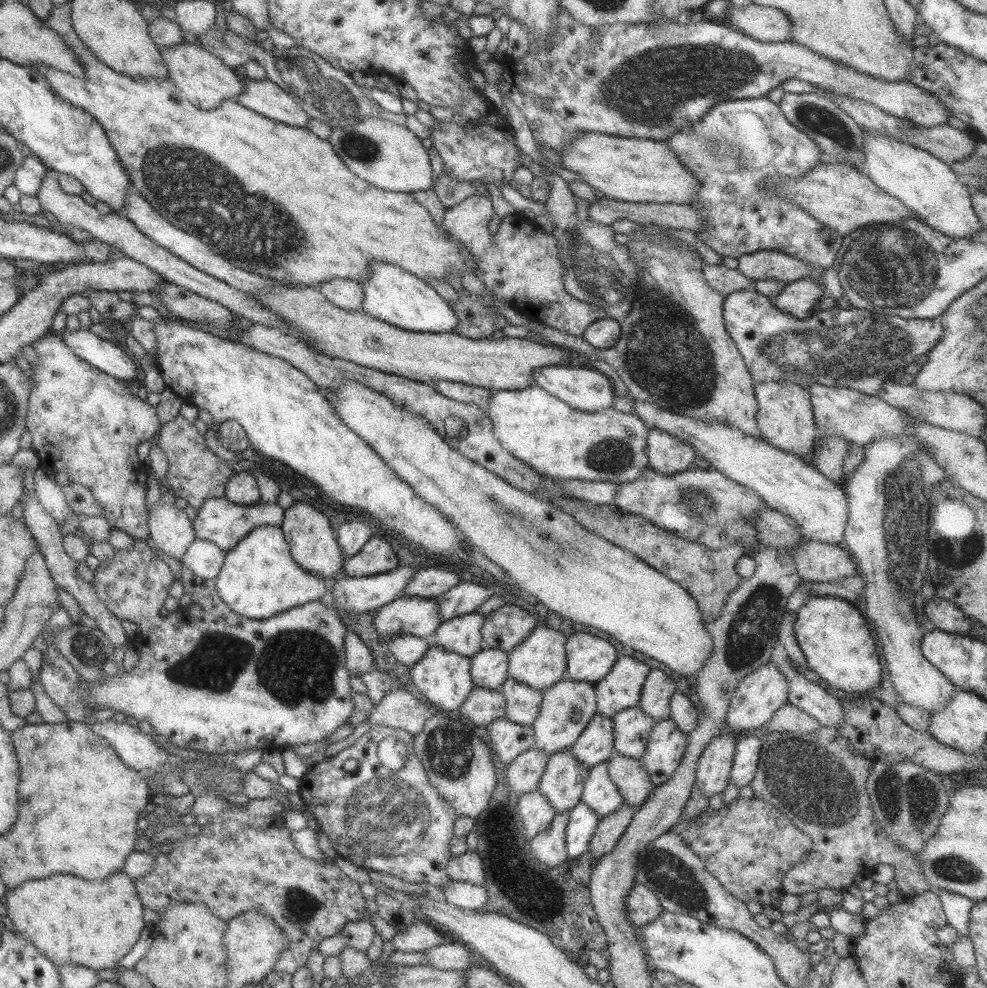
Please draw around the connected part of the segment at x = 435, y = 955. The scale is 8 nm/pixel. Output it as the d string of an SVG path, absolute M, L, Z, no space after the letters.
M461 943L440 944L431 950L424 950L423 953L426 959L421 965L432 966L438 970L462 970L473 966L470 963L471 950L466 949Z

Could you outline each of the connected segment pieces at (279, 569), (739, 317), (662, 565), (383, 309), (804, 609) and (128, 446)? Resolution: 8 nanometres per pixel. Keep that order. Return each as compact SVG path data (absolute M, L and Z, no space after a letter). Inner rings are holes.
M265 524L249 532L244 539L236 544L235 548L226 552L224 566L215 578L216 590L220 598L240 616L252 621L266 620L285 610L299 607L307 602L325 599L328 596L326 580L318 574L312 574L296 564L292 558L283 530L279 526Z
M751 288L728 295L724 299L723 316L726 330L740 350L754 382L784 379L803 387L818 383L848 387L867 396L877 396L884 379L896 376L896 372L912 364L922 354L927 355L944 334L944 325L938 319L905 319L853 306L842 309L838 304L830 310L817 310L806 320L798 320L782 312L768 296Z
M560 497L557 506L560 510L572 514L584 528L608 542L635 554L658 572L664 573L670 580L677 582L696 600L702 620L710 622L718 619L724 611L724 603L730 592L734 591L742 578L736 572L736 562L744 554L743 544L734 542L726 548L710 550L695 541L678 538L672 531L660 528L640 515L618 513L614 505L594 504L572 497Z
M372 260L370 262L370 276L359 282L360 286L364 287L362 310L369 315L408 331L425 333L454 332L457 318L456 313L450 307L450 303L442 299L440 294L425 280L414 276L404 268L400 268L396 264Z
M837 596L811 597L796 613L794 634L810 670L850 696L872 694L882 680L870 622L858 608Z
M50 330L44 337L34 341L31 345L34 350L38 352L38 363L36 363L36 371L34 371L34 375L32 375L31 378L31 394L29 397L29 410L26 425L27 430L32 434L33 452L38 455L38 459L40 460L39 465L42 468L51 468L55 474L65 472L69 476L70 483L88 488L94 495L94 498L96 498L96 502L104 508L104 512L106 512L105 517L114 529L124 530L124 532L132 536L132 538L146 539L149 536L149 512L146 507L146 492L148 488L147 479L151 471L148 463L141 462L140 458L138 458L137 447L142 442L151 441L156 432L161 430L162 424L158 418L156 407L150 406L146 400L141 400L138 396L131 394L125 381L118 380L102 372L99 368L93 367L90 363L74 354L72 349L64 343L62 334L59 332Z

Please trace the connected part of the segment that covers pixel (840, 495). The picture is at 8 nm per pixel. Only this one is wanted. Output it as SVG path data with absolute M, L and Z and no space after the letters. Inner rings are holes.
M636 400L636 404L633 402L633 413L641 418L649 430L660 430L680 438L687 446L696 449L697 454L710 463L710 468L729 480L752 488L771 509L792 517L804 541L839 545L844 540L848 526L848 497L842 484L831 482L809 462L736 428L696 421L692 417L656 408L656 404Z

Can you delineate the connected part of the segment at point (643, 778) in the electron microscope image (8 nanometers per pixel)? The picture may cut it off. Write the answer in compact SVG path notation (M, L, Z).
M618 752L612 753L608 760L608 774L616 784L624 802L632 807L644 804L656 784L652 784L650 776L641 759L633 759Z

